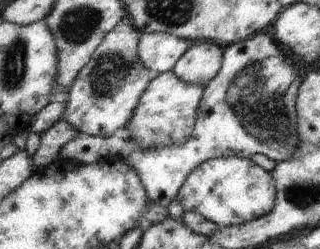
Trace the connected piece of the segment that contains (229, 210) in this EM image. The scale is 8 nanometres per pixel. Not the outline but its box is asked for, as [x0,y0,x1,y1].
[178,154,276,227]

